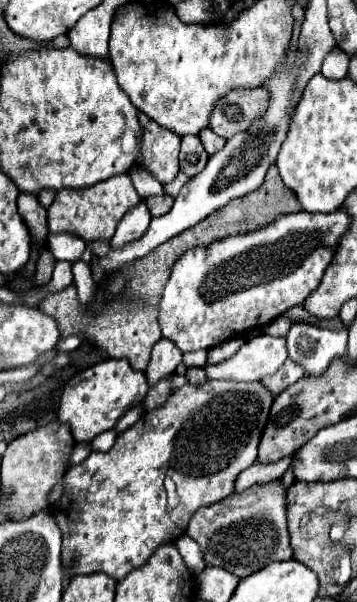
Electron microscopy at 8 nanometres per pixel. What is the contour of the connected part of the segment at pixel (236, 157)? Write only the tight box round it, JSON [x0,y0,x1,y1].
[100,46,300,272]

